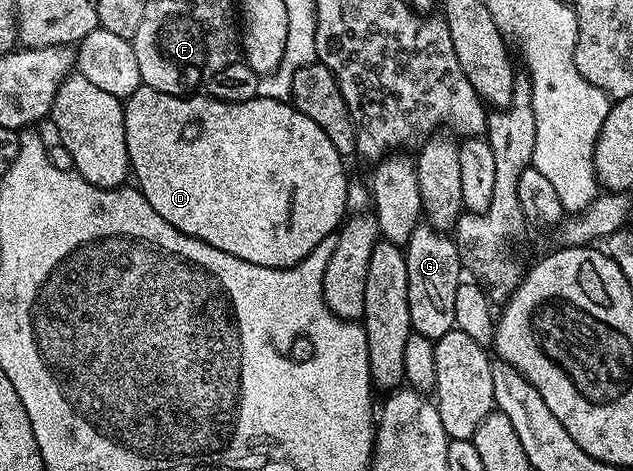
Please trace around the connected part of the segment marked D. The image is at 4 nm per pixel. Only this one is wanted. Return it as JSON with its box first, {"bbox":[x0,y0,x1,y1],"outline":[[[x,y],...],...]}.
{"bbox":[123,86,351,267],"outline":[[[142,86],[135,93],[131,93],[123,103],[125,109],[125,136],[127,137],[127,153],[132,178],[135,180],[137,190],[151,201],[151,209],[163,217],[163,221],[171,221],[175,229],[179,229],[188,235],[194,235],[209,243],[212,247],[223,249],[223,253],[237,255],[240,259],[246,259],[252,263],[258,263],[264,267],[292,267],[293,264],[307,257],[323,241],[323,237],[334,234],[340,228],[347,215],[347,193],[351,182],[351,176],[345,172],[346,160],[331,145],[327,133],[311,121],[296,107],[280,99],[262,99],[260,97],[251,101],[239,101],[238,103],[224,103],[218,99],[210,99],[208,94],[194,93],[192,95],[172,95],[171,93],[159,93],[155,89]]]}

